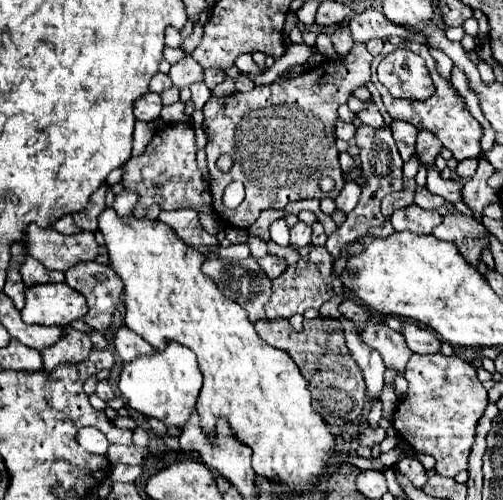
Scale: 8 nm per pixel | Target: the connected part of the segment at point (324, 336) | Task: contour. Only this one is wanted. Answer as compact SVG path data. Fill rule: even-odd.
M286 318L275 319L275 321L261 319L255 323L255 331L269 345L283 349L291 355L299 365L303 377L309 381L309 391L313 397L313 409L317 413L321 413L321 417L329 425L343 427L343 425L349 425L355 419L359 419L359 415L365 407L365 381L361 375L361 369L357 367L355 359L351 357L347 345L345 345L339 321L324 318L327 323L335 323L337 325L337 329L335 329L329 326L317 327L317 323L315 323L317 319L304 320L304 327L301 331L294 331ZM329 328L334 329L334 332L329 333ZM331 341L335 341L335 343L331 343Z

